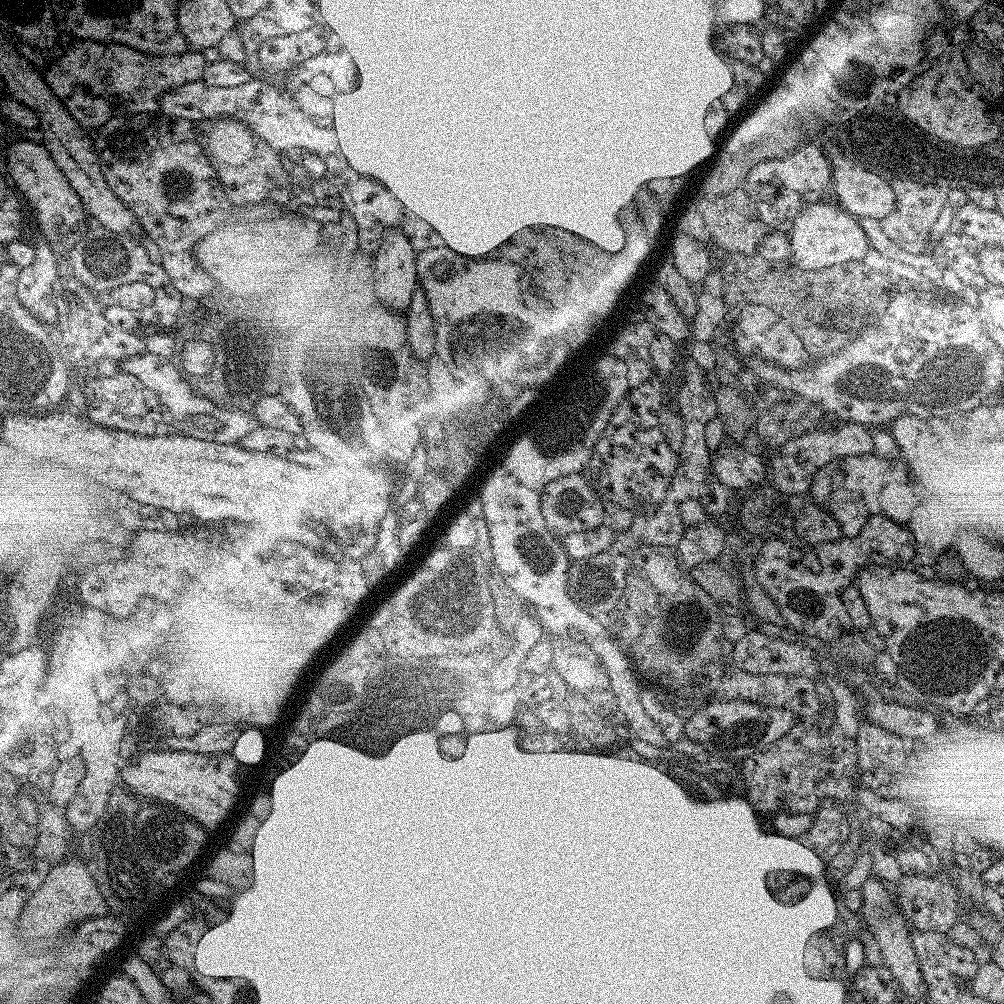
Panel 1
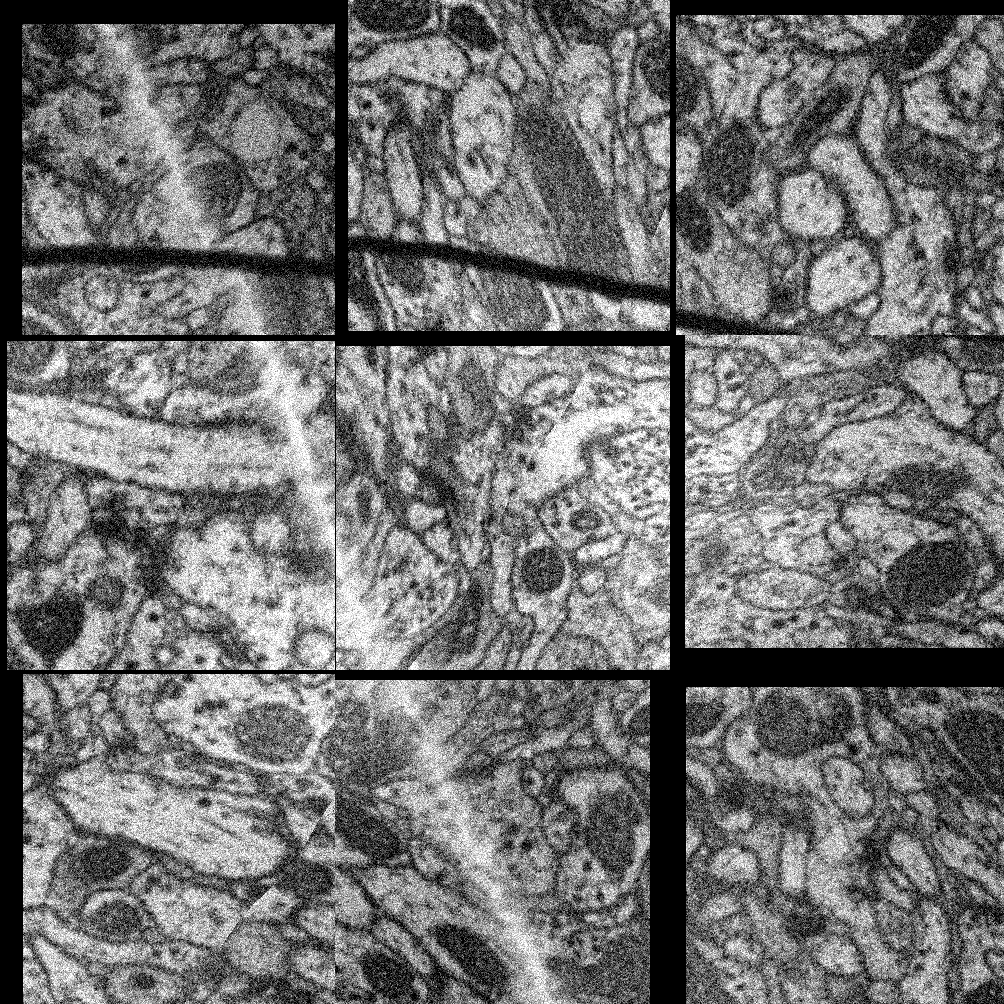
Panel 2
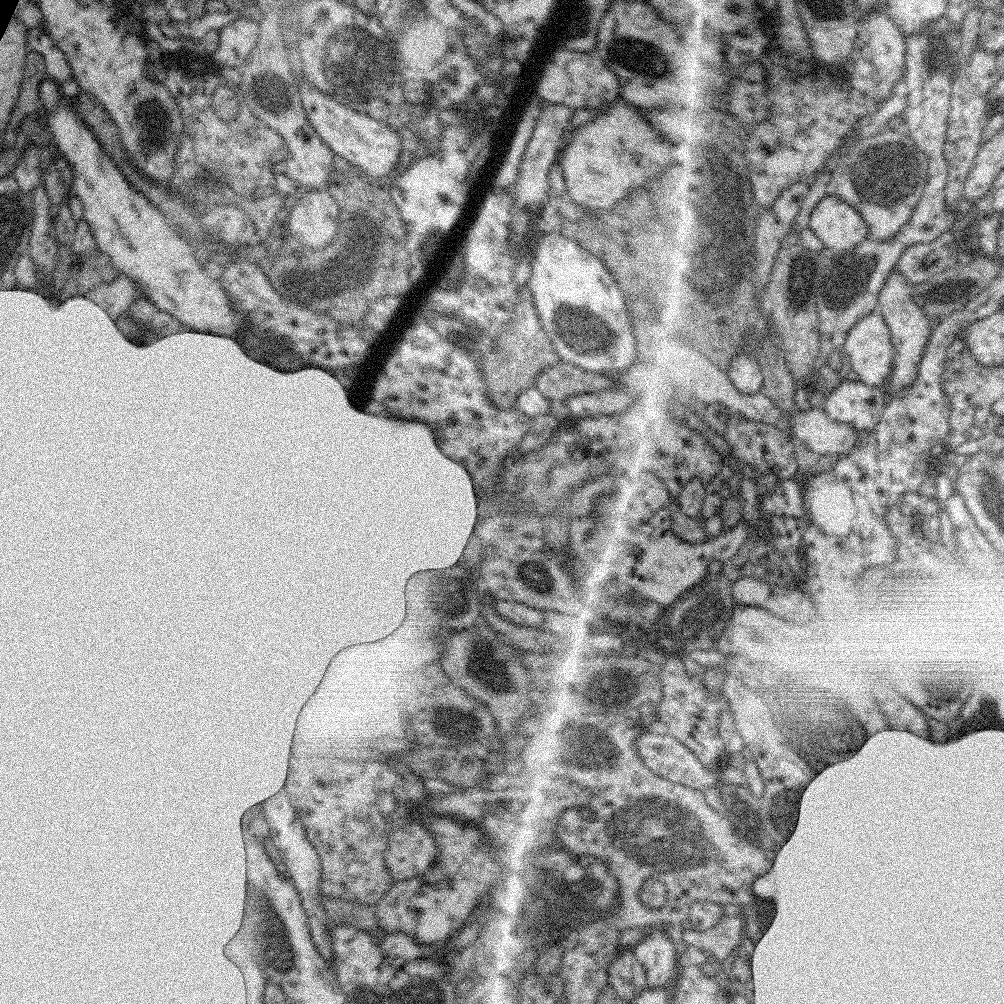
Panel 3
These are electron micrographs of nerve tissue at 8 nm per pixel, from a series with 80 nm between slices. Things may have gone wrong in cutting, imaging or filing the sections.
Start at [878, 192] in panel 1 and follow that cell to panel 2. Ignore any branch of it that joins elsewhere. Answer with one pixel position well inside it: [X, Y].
[874, 215]

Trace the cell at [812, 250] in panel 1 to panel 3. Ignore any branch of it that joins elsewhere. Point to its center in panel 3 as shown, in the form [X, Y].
[856, 404]

